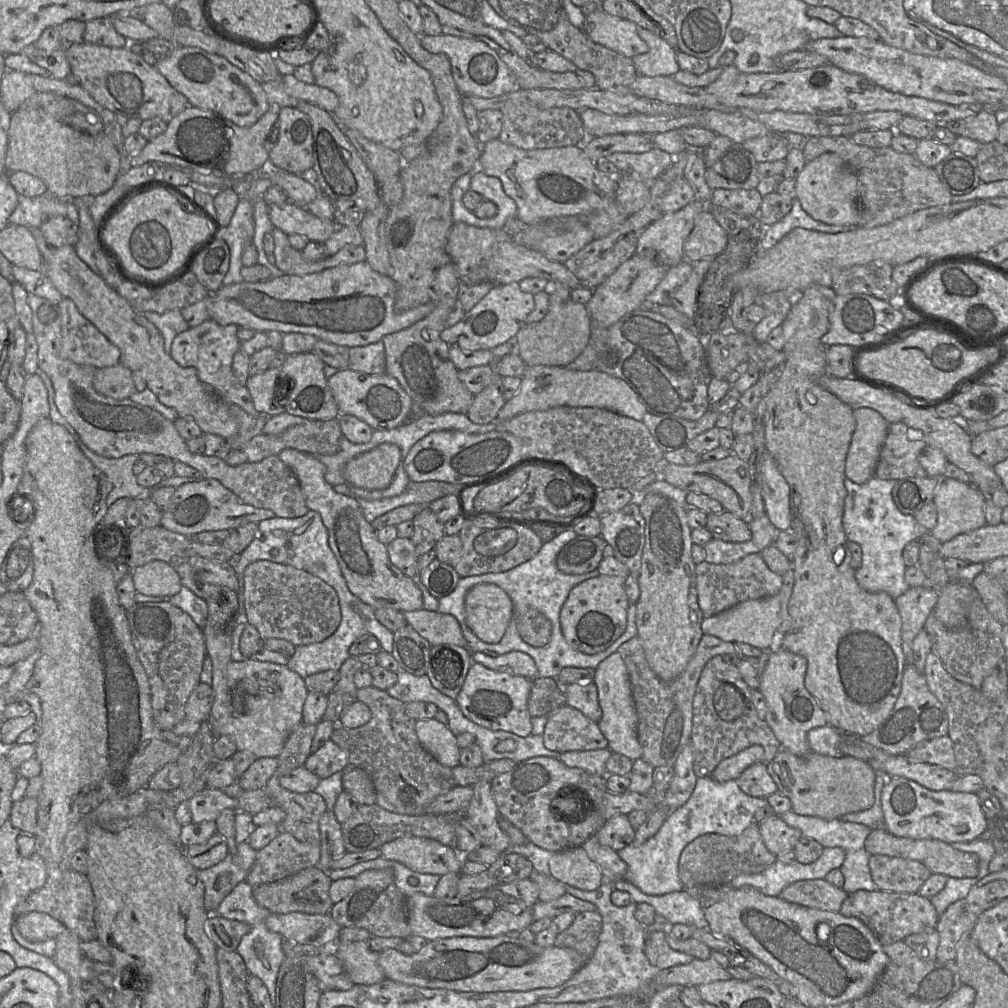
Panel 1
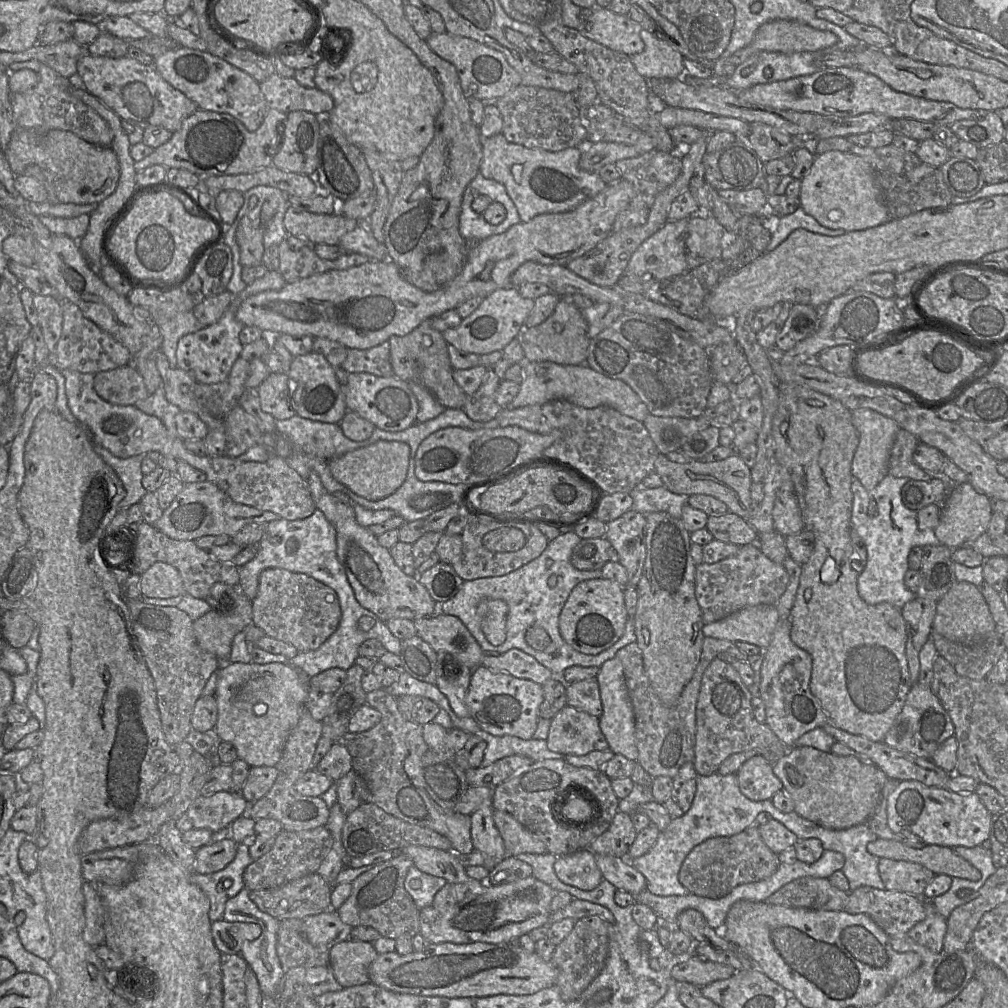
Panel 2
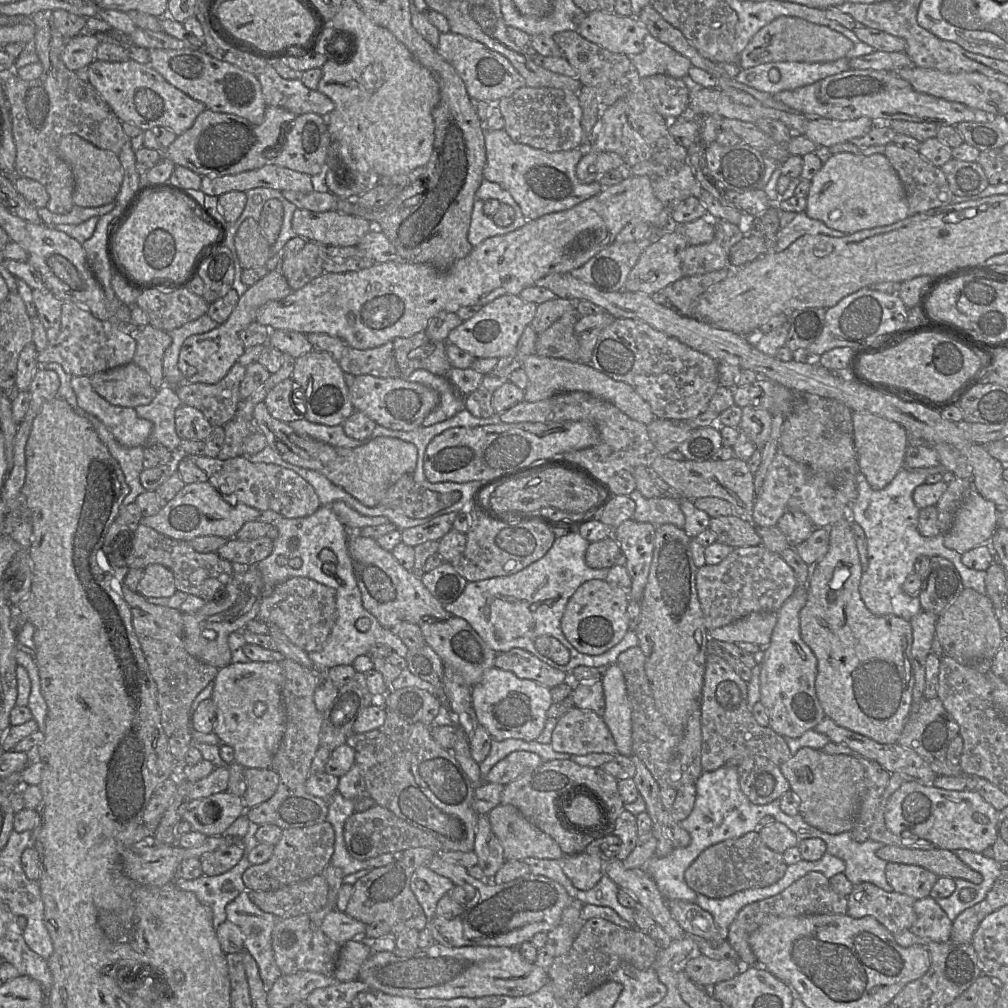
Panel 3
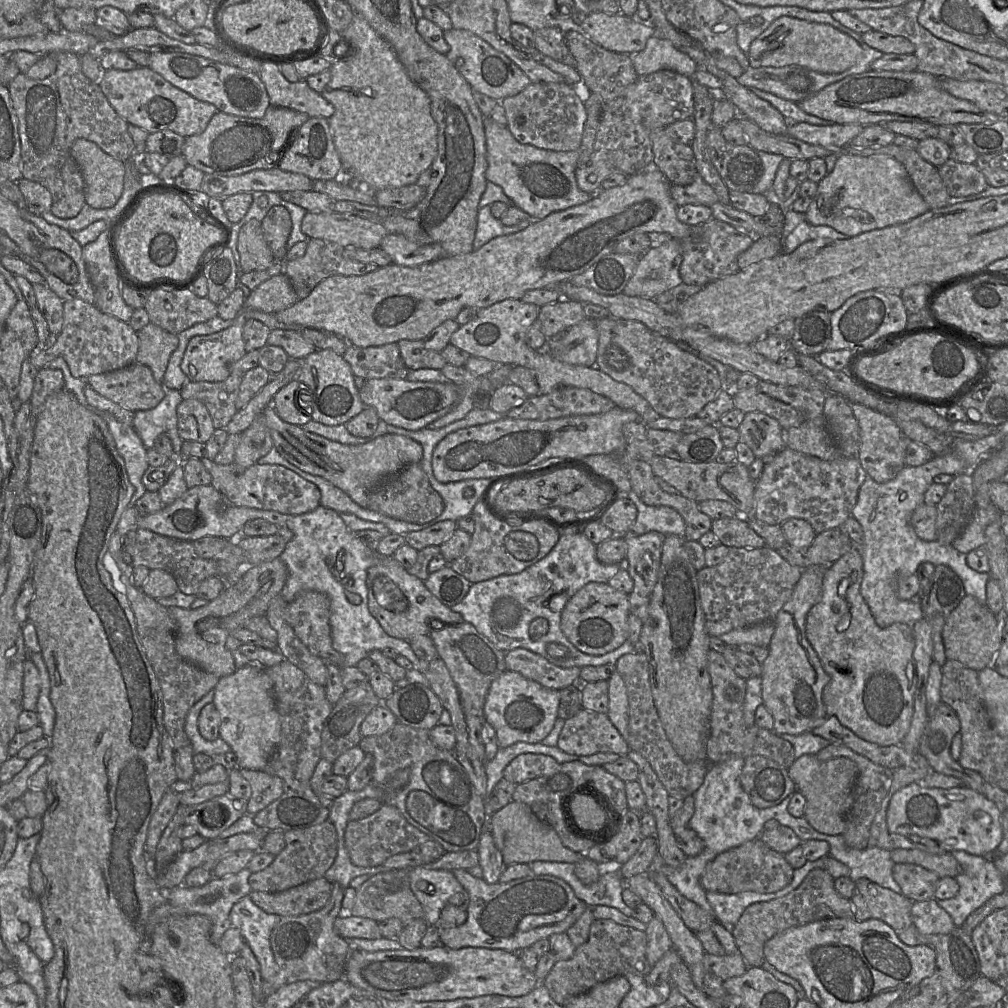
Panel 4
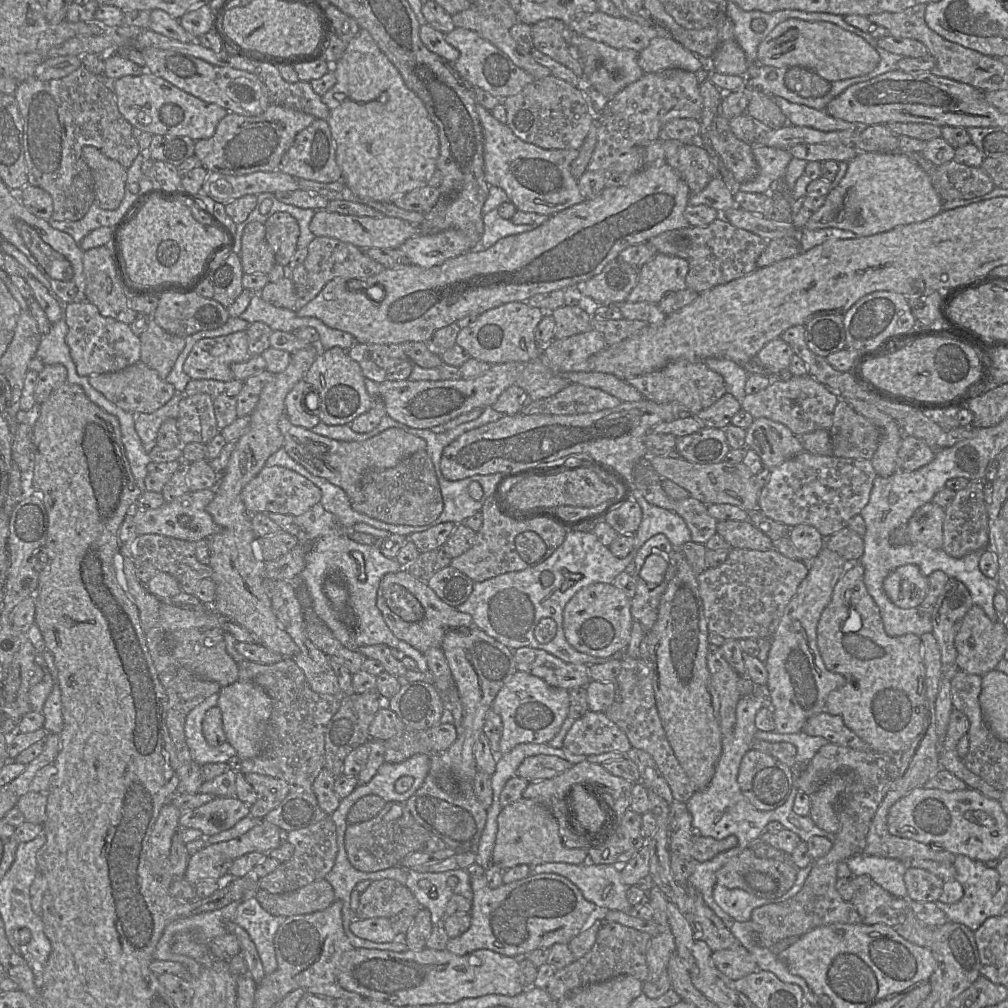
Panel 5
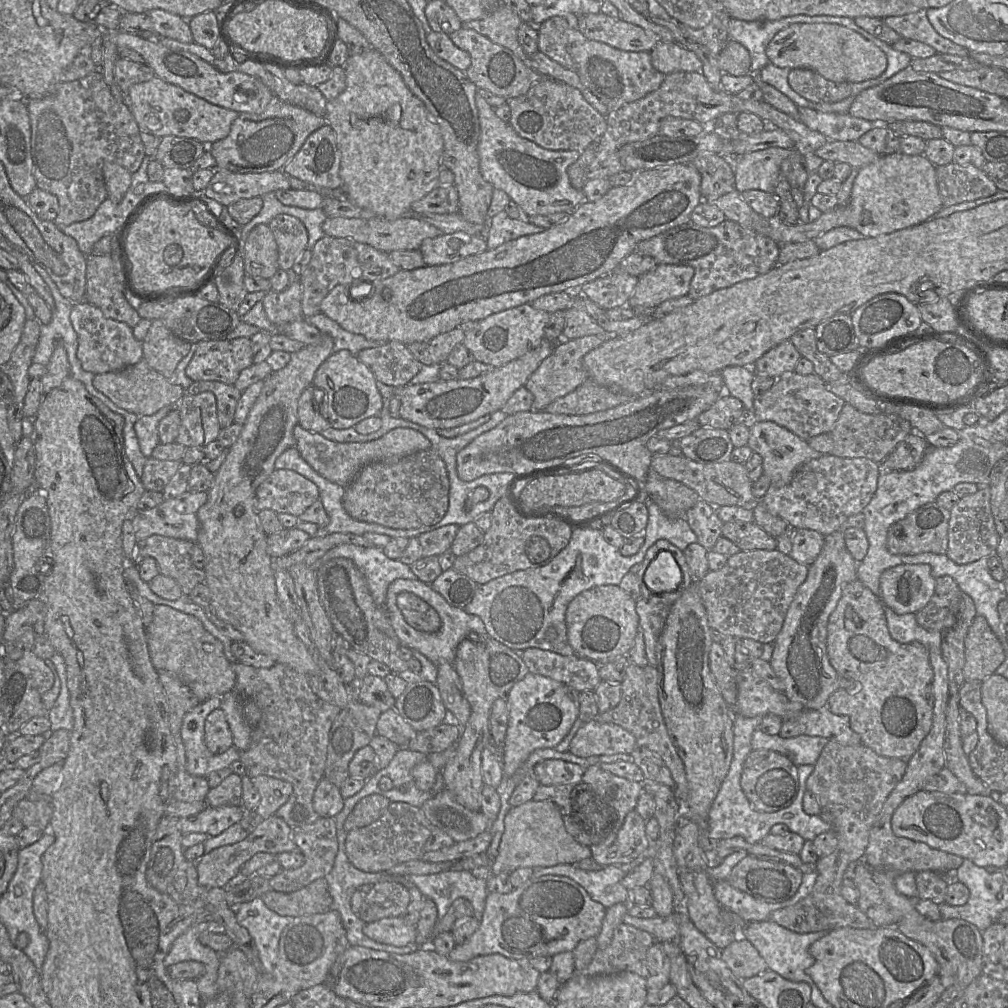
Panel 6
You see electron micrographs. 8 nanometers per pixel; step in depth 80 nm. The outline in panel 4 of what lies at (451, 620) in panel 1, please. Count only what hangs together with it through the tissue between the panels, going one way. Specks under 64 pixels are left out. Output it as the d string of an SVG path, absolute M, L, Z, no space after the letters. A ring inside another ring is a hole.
M466 621L445 625L440 629L432 629L429 637L437 649L438 658L445 663L459 690L464 714L483 716L484 703L491 683L507 670L506 652L496 648L487 637Z

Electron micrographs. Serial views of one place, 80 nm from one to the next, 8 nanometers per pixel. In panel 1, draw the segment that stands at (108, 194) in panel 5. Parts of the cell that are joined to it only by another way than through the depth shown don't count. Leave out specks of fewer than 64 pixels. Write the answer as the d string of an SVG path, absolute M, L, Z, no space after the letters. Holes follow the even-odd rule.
M17 109L11 113L6 169L8 172L27 172L40 178L46 184L48 193L56 197L93 198L114 185L121 174L121 154L104 132L91 135L59 122L41 109Z

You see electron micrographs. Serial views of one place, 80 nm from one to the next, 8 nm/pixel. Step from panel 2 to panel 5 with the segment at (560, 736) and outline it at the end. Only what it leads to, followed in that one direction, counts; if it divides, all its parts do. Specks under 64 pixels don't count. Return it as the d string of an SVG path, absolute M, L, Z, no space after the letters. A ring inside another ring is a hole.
M587 711L573 723L563 741L563 749L575 756L627 753L631 748L625 733L604 712Z

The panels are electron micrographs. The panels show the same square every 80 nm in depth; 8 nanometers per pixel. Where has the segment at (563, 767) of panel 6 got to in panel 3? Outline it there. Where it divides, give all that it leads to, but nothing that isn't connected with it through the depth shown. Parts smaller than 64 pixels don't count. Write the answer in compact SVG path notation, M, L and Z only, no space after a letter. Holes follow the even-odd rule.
M516 751L507 755L495 764L484 779L484 782L506 785L544 763L543 759L533 752Z

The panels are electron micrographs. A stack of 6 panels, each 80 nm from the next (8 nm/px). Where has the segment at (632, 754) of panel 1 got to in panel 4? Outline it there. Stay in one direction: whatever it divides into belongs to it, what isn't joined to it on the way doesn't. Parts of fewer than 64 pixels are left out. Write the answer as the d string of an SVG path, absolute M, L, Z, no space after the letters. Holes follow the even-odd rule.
M615 671L608 682L608 711L612 724L622 737L627 740L628 698L625 683L621 675Z

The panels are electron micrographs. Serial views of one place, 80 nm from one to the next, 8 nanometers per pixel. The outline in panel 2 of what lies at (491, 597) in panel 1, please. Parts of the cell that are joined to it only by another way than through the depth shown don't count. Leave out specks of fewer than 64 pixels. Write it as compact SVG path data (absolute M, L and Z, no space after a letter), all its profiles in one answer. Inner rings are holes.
M484 599L477 606L481 629L486 639L495 646L503 644L506 639L508 610L507 603L500 599Z

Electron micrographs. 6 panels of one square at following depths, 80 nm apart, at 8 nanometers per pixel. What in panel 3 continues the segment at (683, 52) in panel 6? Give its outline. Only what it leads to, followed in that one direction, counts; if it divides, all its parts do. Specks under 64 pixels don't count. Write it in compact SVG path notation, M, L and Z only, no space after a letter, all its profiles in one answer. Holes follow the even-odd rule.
M650 33L644 37L644 50L642 52L627 56L636 67L641 78L655 74L685 78L692 66L687 57L659 41Z

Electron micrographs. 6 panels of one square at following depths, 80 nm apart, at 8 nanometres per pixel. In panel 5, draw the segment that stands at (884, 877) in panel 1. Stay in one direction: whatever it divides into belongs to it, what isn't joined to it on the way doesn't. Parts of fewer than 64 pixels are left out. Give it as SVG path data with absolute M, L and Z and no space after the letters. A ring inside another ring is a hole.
M908 867L904 883L909 901L936 902L942 893L944 881L927 870Z

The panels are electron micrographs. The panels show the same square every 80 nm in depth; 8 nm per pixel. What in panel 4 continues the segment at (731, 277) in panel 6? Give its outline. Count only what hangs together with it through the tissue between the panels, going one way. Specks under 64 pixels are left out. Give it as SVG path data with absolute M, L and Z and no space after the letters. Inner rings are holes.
M717 219L694 226L691 235L680 239L682 262L680 276L682 282L705 286L721 277L734 274L740 270L738 256L747 250L755 237L749 236L732 225Z

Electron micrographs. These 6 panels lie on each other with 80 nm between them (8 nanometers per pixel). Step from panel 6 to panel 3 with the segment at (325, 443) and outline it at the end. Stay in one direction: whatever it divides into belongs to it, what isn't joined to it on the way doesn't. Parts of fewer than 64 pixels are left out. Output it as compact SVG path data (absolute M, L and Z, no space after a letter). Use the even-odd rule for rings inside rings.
M264 402L255 406L252 420L284 461L323 474L367 507L378 506L389 487L416 467L416 446L397 438L380 436L355 448L334 447L296 433L286 422L273 418Z

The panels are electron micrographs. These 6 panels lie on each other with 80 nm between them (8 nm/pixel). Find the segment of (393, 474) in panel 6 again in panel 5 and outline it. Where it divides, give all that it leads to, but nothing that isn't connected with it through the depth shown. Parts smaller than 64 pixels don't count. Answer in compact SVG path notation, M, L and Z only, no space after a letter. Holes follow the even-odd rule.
M426 451L406 457L393 468L367 472L361 490L362 500L351 502L352 509L388 524L424 526L435 521L444 508L434 464Z

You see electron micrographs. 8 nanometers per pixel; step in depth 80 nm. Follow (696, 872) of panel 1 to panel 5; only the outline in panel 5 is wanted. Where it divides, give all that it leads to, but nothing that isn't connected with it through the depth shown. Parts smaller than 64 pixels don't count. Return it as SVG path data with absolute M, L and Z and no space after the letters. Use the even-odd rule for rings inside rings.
M746 848L717 871L716 884L728 889L741 889L760 898L776 899L794 885L798 870L799 868L787 862L758 858L751 849Z

